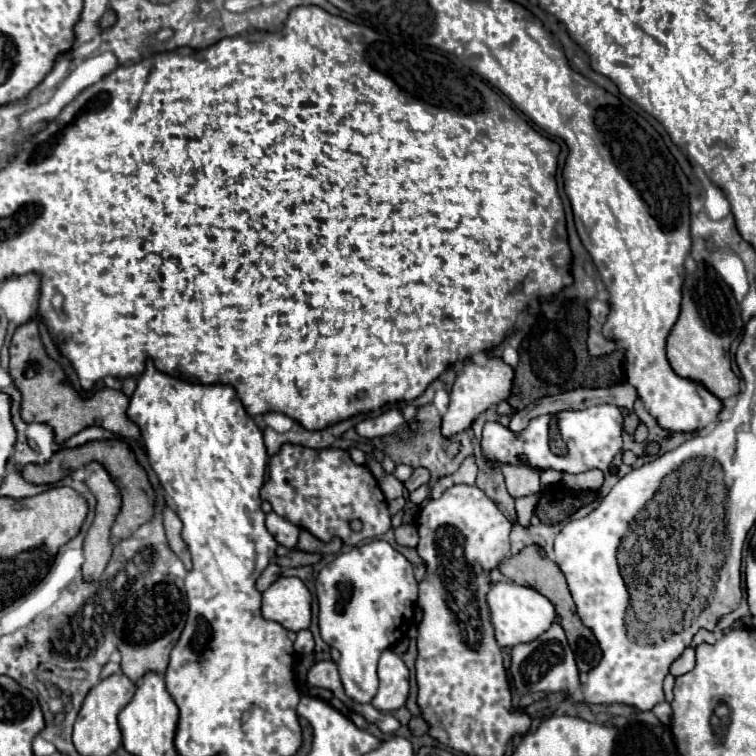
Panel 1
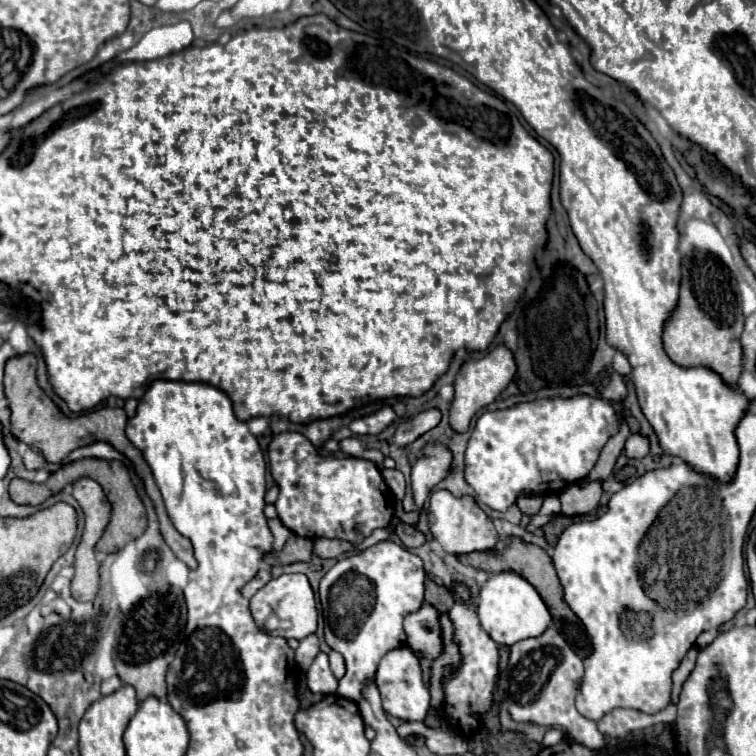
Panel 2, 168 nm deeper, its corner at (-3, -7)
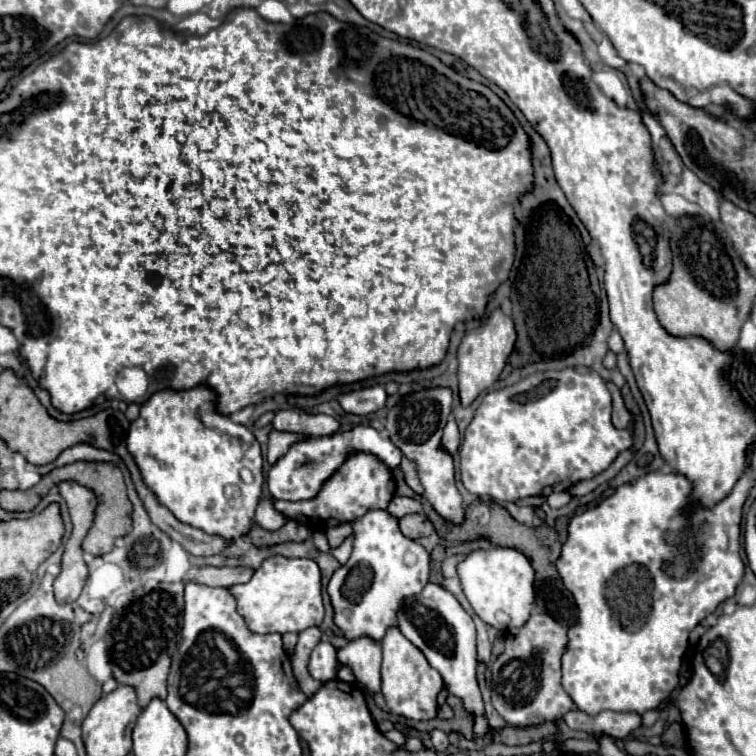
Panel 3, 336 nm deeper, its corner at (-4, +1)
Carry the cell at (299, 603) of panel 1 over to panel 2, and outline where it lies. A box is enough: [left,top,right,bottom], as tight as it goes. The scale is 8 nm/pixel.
[250,574,318,640]

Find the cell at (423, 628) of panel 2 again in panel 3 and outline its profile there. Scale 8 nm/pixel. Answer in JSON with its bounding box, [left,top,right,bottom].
[399,584,491,736]

